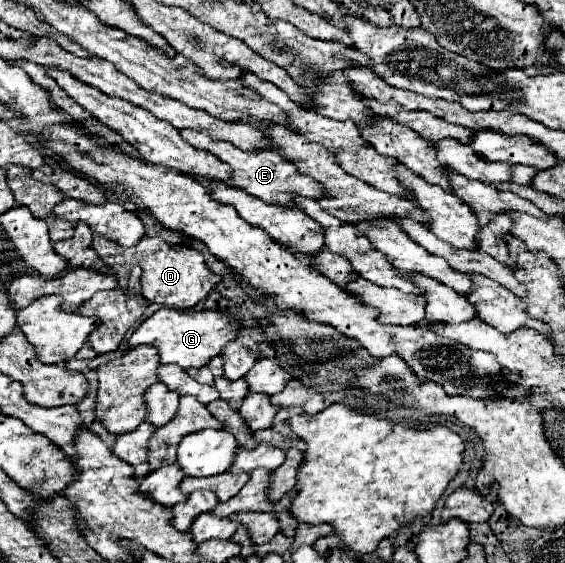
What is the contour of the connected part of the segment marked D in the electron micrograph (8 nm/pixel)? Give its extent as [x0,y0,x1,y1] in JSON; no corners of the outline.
[124,236,222,310]

